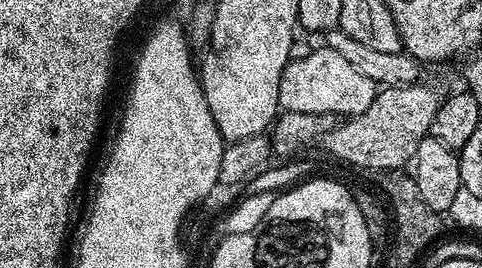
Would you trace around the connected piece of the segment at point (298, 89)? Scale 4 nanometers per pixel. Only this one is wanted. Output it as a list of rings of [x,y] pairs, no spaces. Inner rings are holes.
[[[319,46],[319,51],[291,58],[278,86],[278,105],[282,111],[292,113],[328,113],[339,117],[353,117],[364,113],[380,90],[377,83],[368,81],[364,73],[346,61],[330,47]]]

